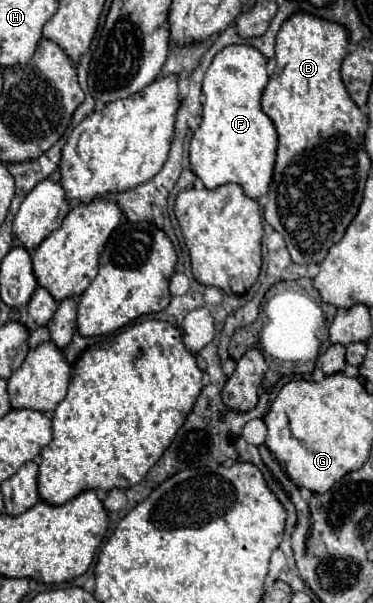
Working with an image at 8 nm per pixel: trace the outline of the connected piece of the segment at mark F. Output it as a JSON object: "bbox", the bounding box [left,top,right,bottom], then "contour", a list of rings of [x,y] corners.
{"bbox":[189,45,277,199],"contour":[[[229,45],[215,55],[205,73],[203,121],[189,145],[191,171],[203,181],[205,189],[237,183],[251,199],[267,195],[275,165],[277,133],[259,105],[261,93],[269,81],[265,65],[267,59],[253,47]]]}

